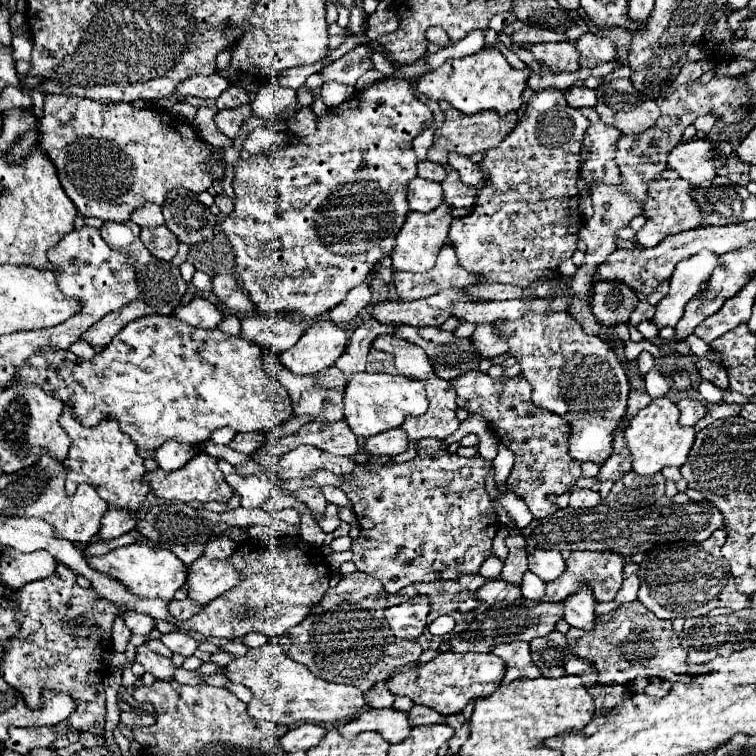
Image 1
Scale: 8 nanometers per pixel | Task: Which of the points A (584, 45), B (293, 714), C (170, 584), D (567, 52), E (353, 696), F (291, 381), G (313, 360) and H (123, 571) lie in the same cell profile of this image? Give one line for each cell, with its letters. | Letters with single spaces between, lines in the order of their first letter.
A
B E
C H
D
F
G

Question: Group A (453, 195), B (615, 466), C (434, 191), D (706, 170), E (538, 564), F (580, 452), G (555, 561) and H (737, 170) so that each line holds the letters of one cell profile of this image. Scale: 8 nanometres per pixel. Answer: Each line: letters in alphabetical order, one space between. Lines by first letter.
A
B
C
D
E G
F
H

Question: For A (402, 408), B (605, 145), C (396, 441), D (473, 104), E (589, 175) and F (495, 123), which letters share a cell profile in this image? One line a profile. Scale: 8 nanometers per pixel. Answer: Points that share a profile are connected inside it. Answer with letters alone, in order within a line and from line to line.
A
B E
C
D
F

